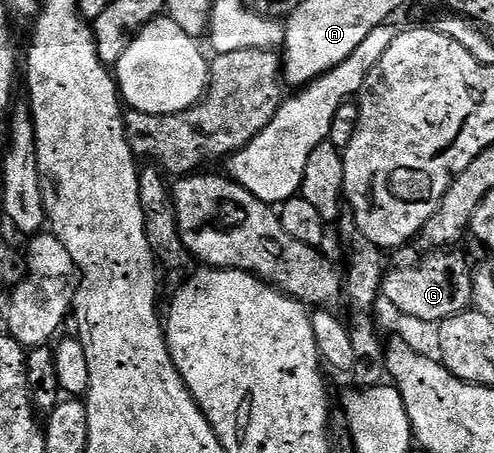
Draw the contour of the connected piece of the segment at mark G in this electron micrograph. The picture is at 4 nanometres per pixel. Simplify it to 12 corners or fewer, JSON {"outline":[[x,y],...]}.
{"outline":[[394,250],[382,296],[415,321],[468,312],[459,251]]}

